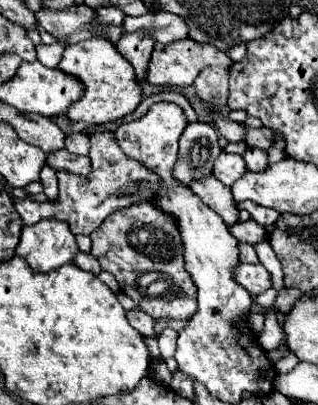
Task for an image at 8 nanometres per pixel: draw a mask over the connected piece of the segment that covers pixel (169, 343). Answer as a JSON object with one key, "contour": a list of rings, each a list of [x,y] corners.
{"contour":[[[165,328],[157,340],[159,340],[161,358],[163,358],[163,360],[171,358],[173,352],[175,352],[175,336],[173,336],[173,330],[171,330],[171,328]]]}

